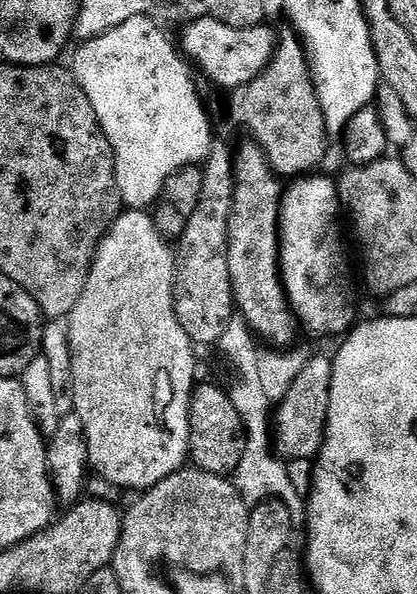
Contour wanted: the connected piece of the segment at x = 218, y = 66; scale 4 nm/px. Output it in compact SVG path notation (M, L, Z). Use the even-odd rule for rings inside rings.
M203 17L198 19L195 23L190 23L182 31L182 43L180 39L180 51L183 56L191 64L198 63L198 67L215 83L218 87L230 87L229 89L237 89L243 83L250 83L260 72L266 68L272 61L276 50L276 35L274 39L274 31L270 25L263 25L261 27L253 27L252 29L236 29L229 27L219 21L219 19L212 19Z

